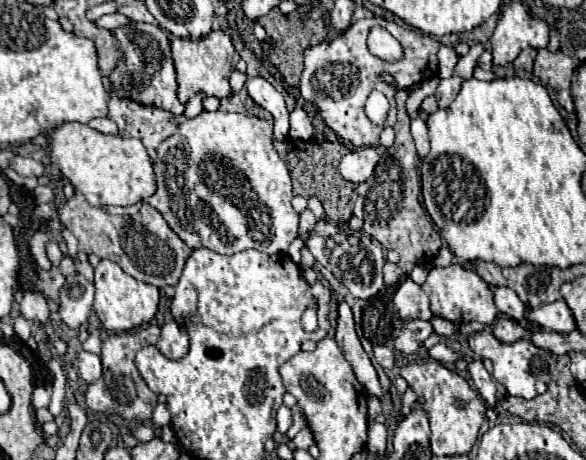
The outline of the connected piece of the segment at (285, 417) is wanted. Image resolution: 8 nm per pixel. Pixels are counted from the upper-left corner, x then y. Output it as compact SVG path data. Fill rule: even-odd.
M280 406L276 420L278 420L278 432L286 434L286 430L292 426L292 412L290 412L290 408L288 406Z

